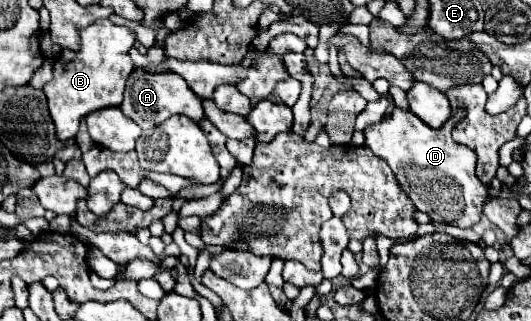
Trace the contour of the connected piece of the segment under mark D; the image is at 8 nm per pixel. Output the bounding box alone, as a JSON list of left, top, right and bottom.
[364,107,488,229]

